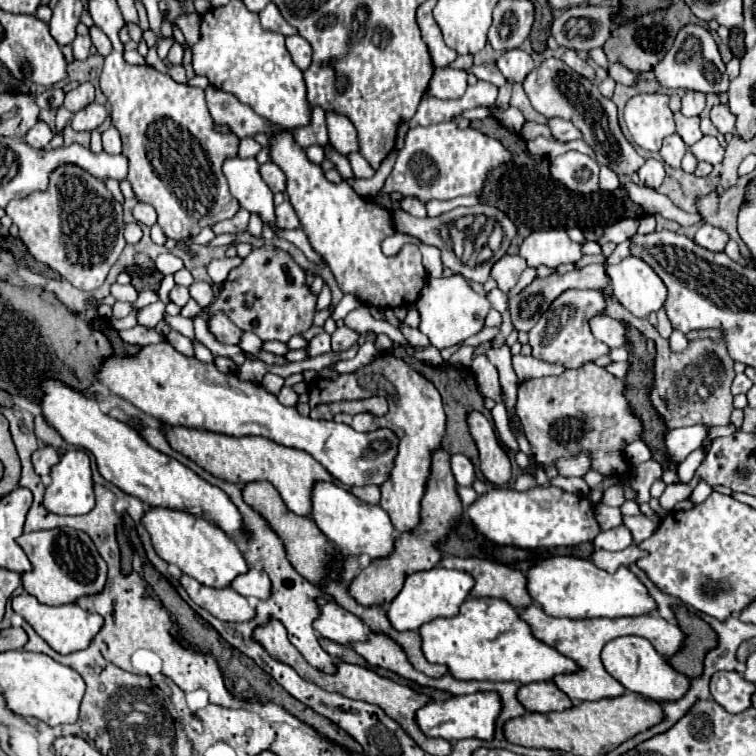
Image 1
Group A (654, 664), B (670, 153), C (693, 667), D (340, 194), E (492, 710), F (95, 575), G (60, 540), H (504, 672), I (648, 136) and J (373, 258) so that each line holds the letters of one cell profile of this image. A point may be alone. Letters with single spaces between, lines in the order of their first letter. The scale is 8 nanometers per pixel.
A
B
C
D J
E
F G
H
I

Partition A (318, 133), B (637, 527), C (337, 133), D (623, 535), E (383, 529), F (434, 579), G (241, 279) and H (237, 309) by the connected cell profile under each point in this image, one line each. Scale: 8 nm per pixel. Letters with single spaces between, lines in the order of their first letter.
A
B
C
D
E
F
G H

